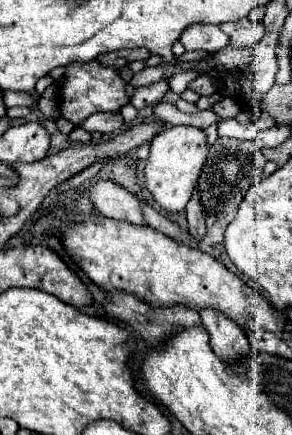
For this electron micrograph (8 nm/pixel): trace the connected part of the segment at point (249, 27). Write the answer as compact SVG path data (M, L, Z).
M243 17L235 23L223 23L225 33L231 37L231 45L237 47L255 47L263 39L263 23L255 23L249 17Z

